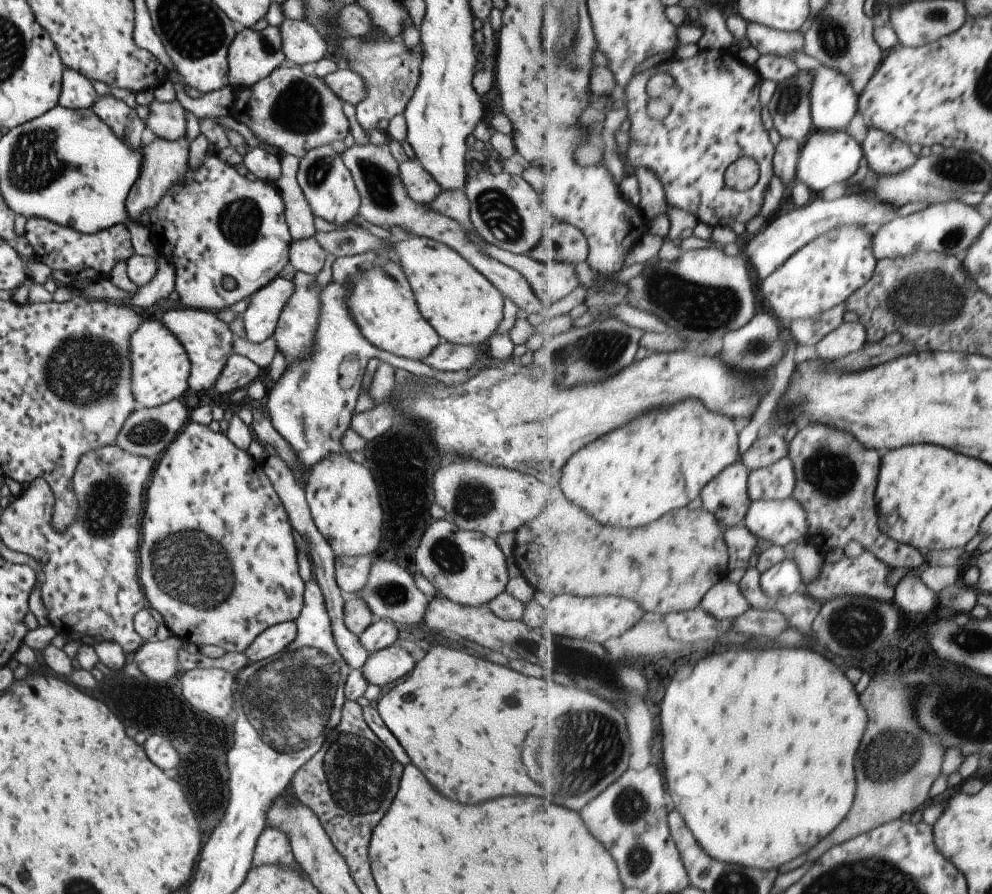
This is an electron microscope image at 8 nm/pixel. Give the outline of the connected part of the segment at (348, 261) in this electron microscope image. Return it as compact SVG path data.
M366 250L356 255L337 257L331 272L331 282L345 283L345 306L369 344L395 356L421 361L440 343L439 335L418 311L402 268L387 257L385 250Z

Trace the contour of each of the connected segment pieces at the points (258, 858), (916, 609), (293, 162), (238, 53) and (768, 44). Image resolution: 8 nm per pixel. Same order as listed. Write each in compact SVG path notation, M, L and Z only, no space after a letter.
M265 827L255 841L251 866L278 865L287 869L295 869L298 864L293 858L287 837L277 829Z
M904 575L896 585L894 604L905 615L929 614L937 607L938 596L924 576Z
M293 155L280 158L280 175L273 183L284 204L284 217L291 240L313 236L314 229L310 206L296 181L299 159Z
M267 26L262 31L257 32L250 29L237 29L226 54L228 84L234 89L239 87L243 89L271 74L272 70L281 66L281 62L284 59L280 46L281 41L278 27Z
M749 23L747 31L750 44L759 49L763 55L775 55L795 62L796 53L805 50L806 40L804 34L783 32L759 23Z

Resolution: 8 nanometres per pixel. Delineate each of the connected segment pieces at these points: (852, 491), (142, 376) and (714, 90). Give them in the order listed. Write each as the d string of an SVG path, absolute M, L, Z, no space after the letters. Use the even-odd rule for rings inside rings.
M809 424L801 426L790 445L790 459L794 462L798 482L793 496L803 503L808 512L810 522L810 532L805 541L813 542L818 546L818 550L826 555L835 548L845 548L847 542L853 540L859 542L867 551L876 554L883 562L893 568L917 568L924 560L924 552L902 542L892 539L886 531L882 529L879 522L878 503L875 493L878 485L879 468L881 468L881 454L877 450L869 450L859 444L859 440L833 426L825 424Z
M145 319L131 334L128 346L132 395L138 407L155 408L187 390L190 360L179 339L161 321Z
M700 49L690 59L677 59L673 56L664 62L659 62L651 69L631 75L625 88L628 120L631 124L630 143L623 149L623 156L629 170L634 172L640 167L645 167L654 171L663 183L670 206L690 212L699 221L709 226L729 227L733 222L751 222L755 216L760 214L761 207L767 198L766 192L771 188L770 184L776 181L774 167L776 146L771 144L769 131L763 126L761 102L759 102L759 90L761 90L763 78L756 68L743 62L729 49ZM661 72L670 74L681 92L679 92L679 100L674 102L673 110L665 120L649 122L647 84L651 76L661 74ZM743 156L749 156L758 163L759 179L746 191L727 188L725 170Z

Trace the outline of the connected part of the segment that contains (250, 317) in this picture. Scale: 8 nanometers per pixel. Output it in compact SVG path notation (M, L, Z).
M275 277L249 296L247 307L240 315L249 342L260 343L272 336L281 309L293 289L290 280Z

